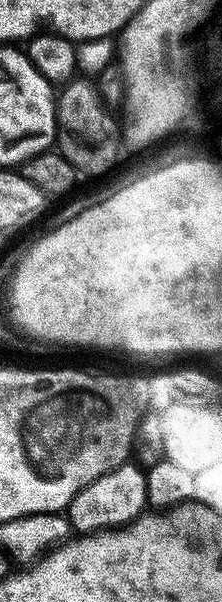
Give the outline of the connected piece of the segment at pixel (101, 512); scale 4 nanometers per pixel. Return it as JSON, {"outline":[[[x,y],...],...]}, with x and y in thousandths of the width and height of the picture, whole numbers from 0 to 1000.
{"outline":[[[581,766],[441,792],[441,799],[405,799],[405,806],[387,806],[387,812],[356,816],[315,832],[297,844],[297,860],[329,884],[405,889],[437,882],[554,875],[599,862],[626,862],[662,842],[658,787],[608,767]]]}

